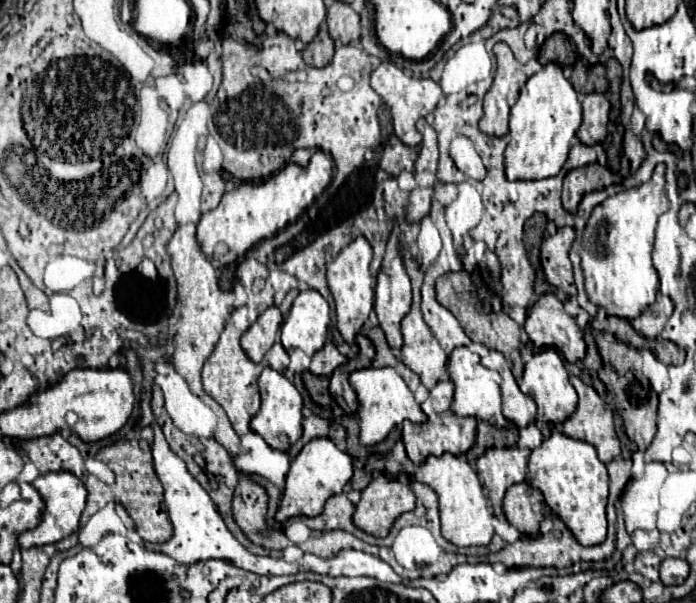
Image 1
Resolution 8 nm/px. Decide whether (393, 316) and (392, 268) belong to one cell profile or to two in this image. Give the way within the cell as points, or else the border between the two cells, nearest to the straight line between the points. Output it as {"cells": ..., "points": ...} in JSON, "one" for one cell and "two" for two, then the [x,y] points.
{"cells":"one","points":[[394,292]]}

